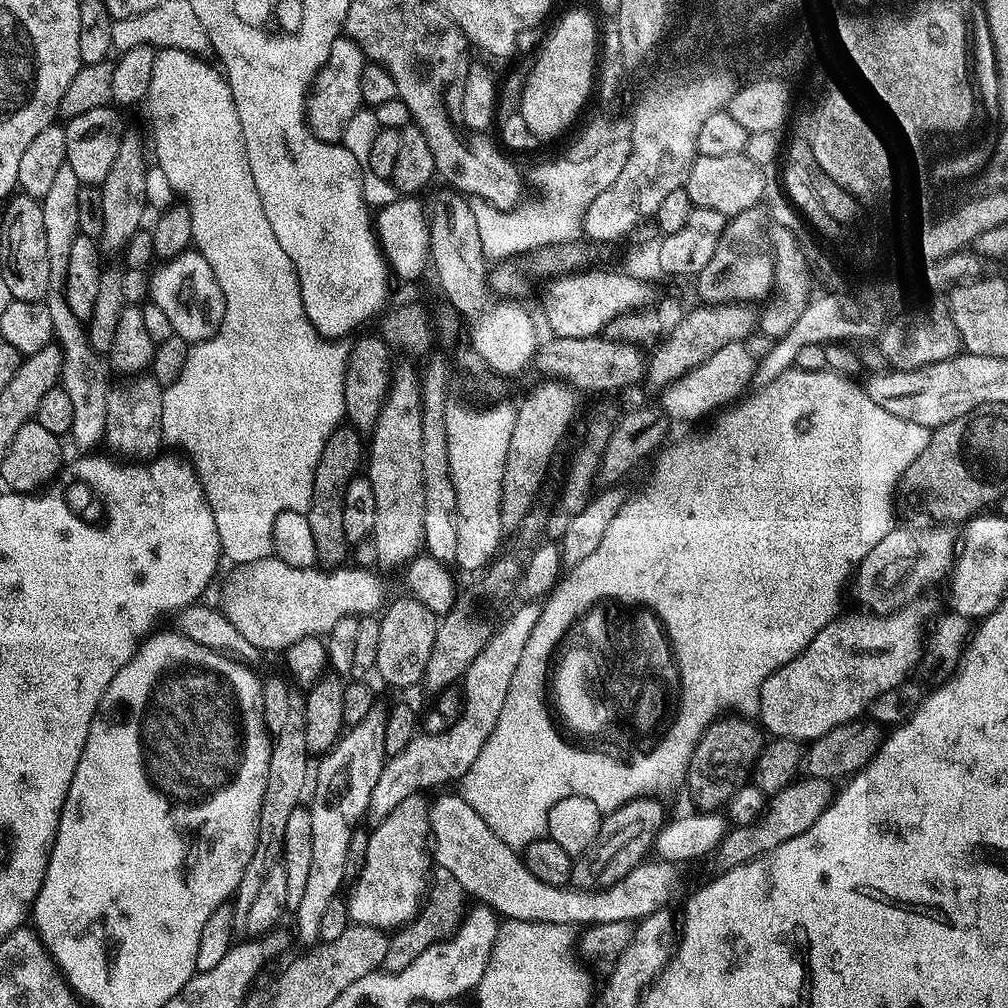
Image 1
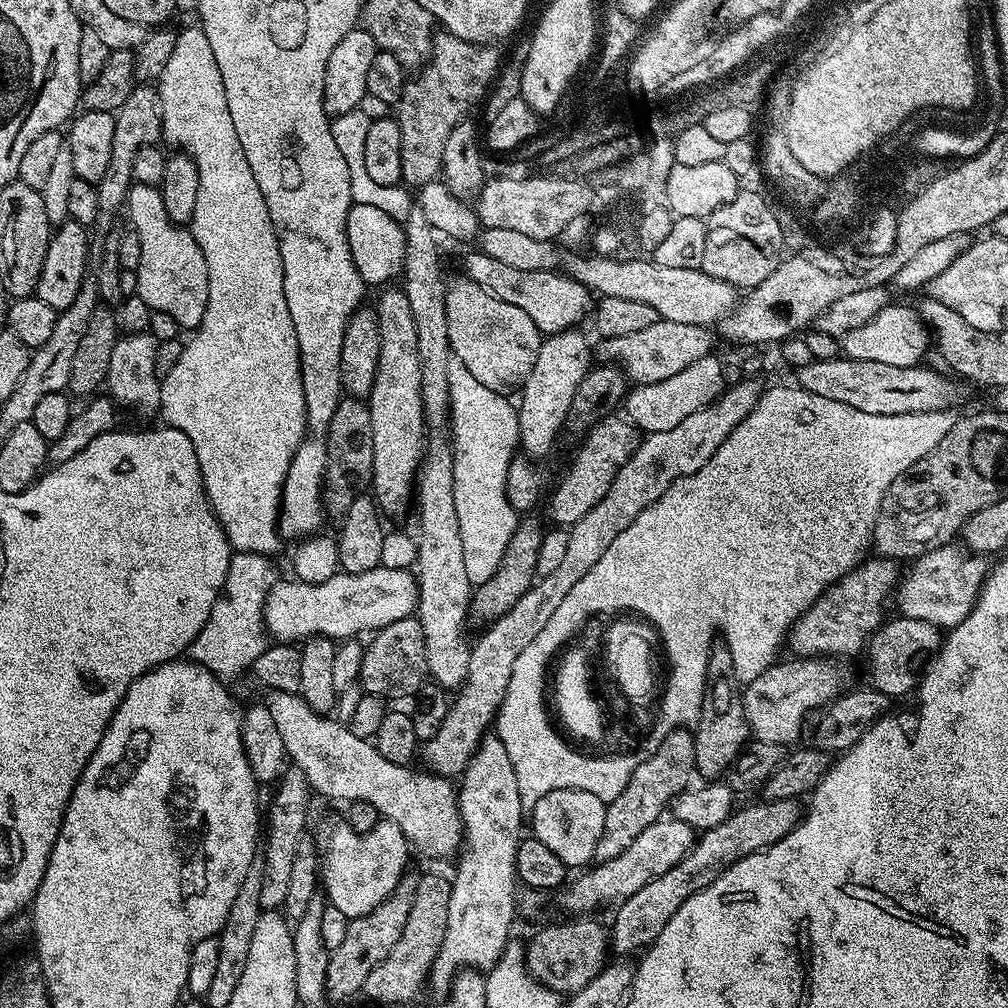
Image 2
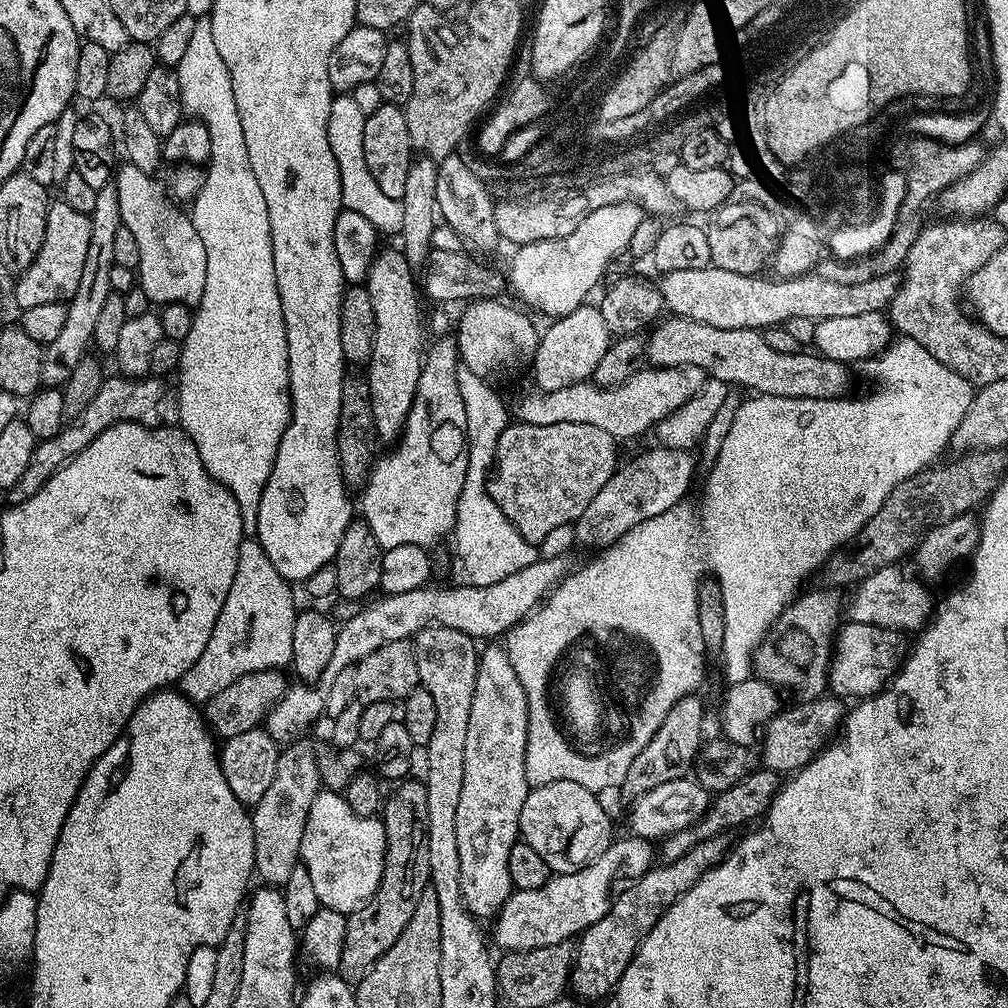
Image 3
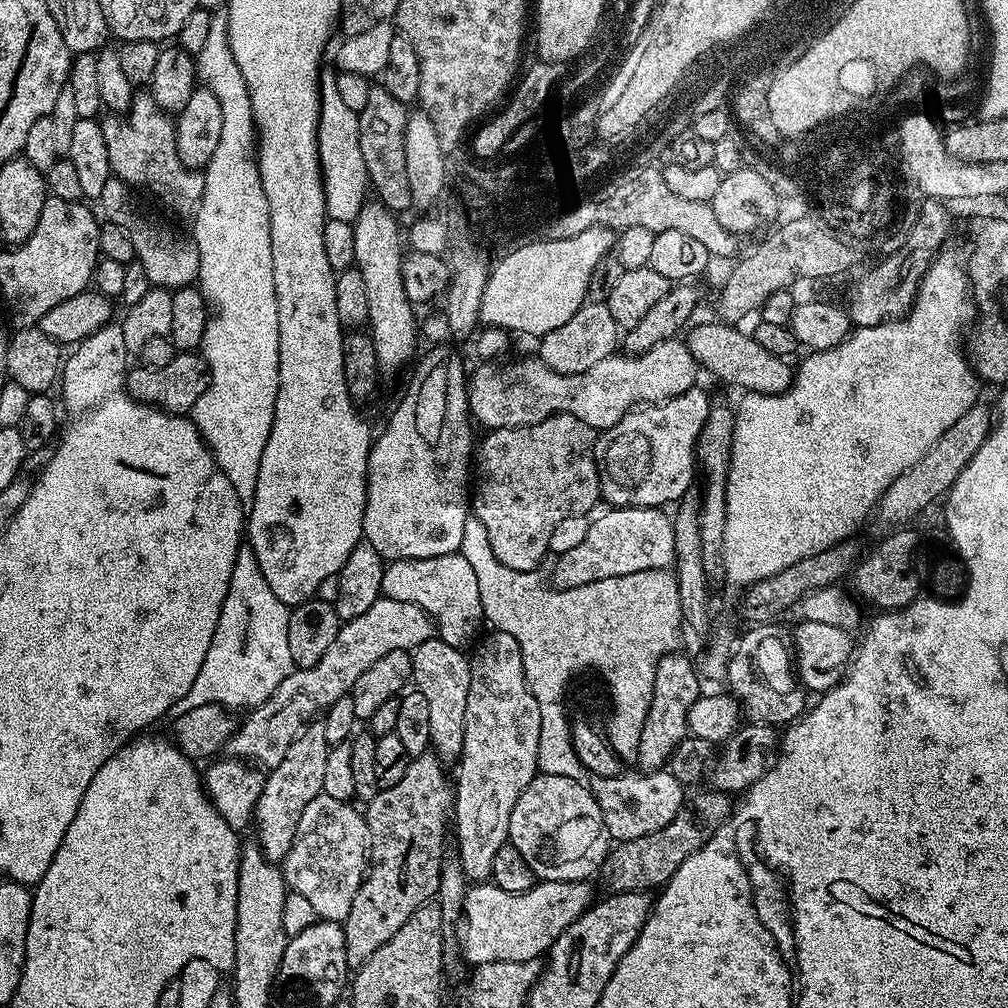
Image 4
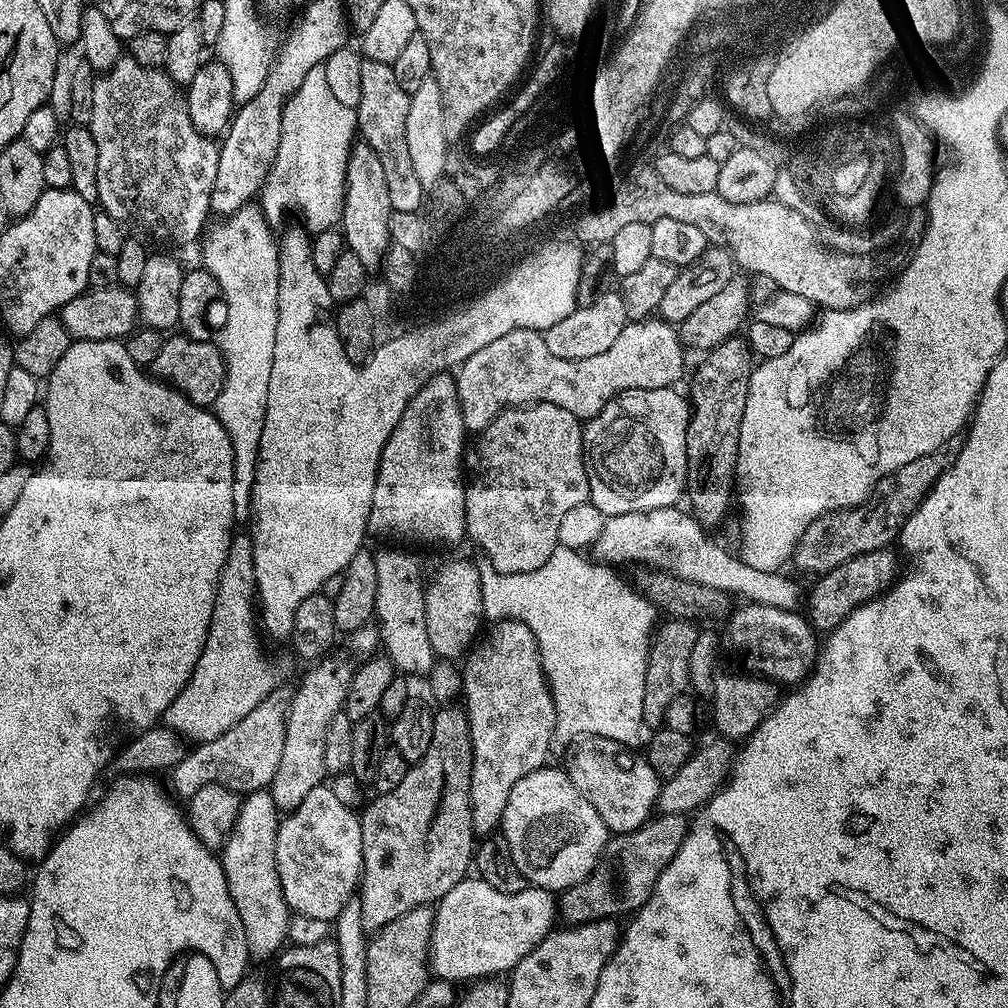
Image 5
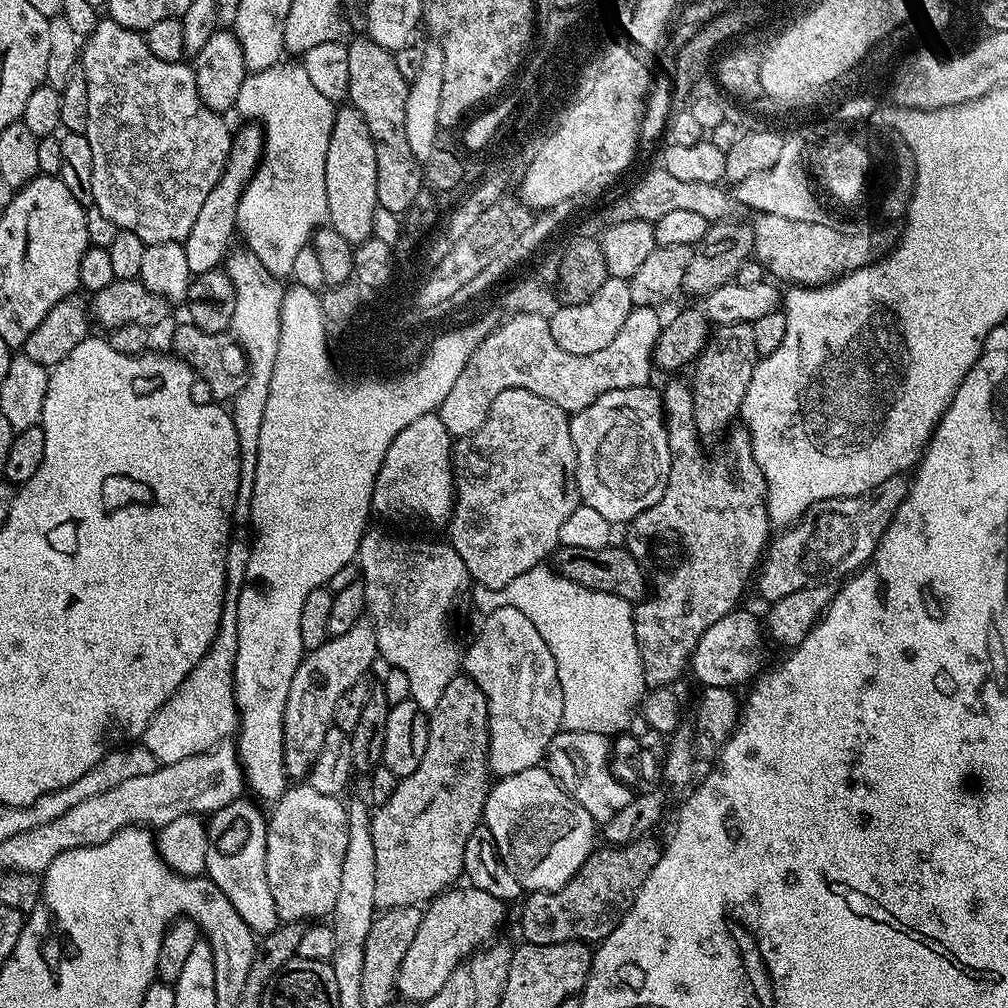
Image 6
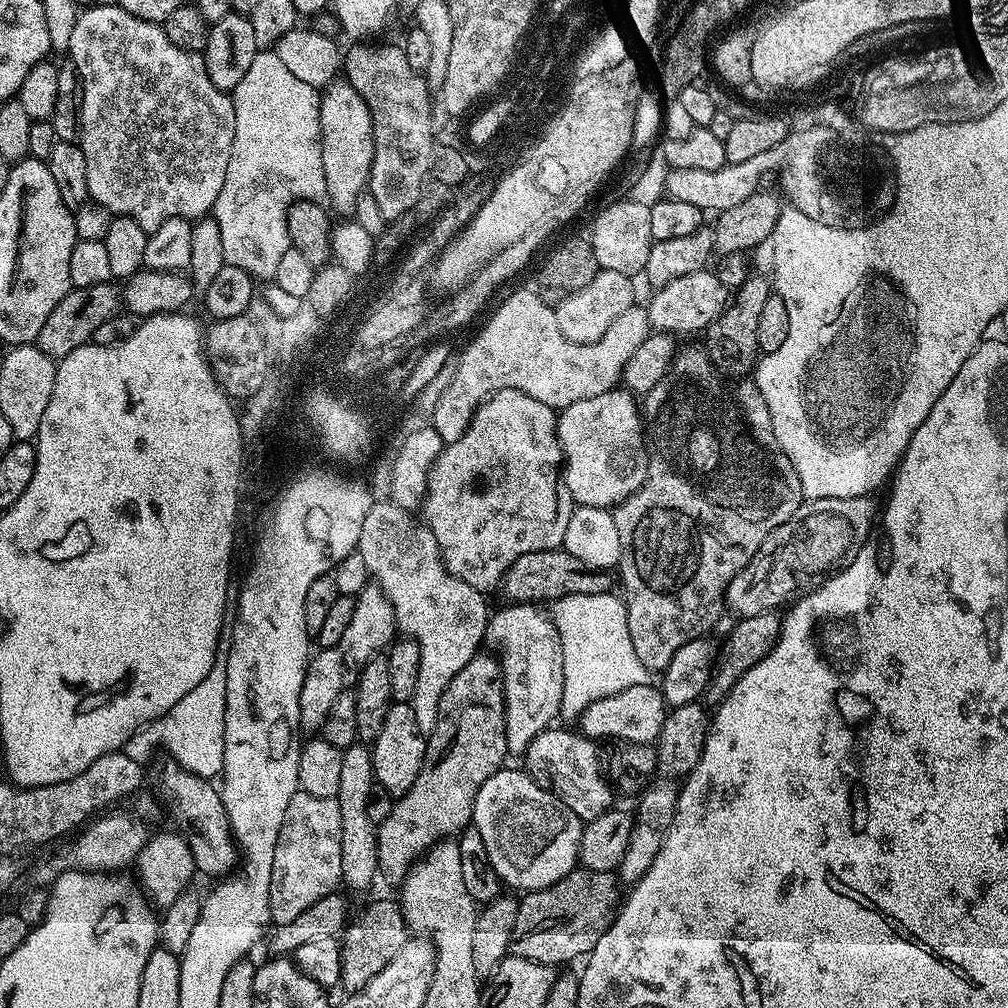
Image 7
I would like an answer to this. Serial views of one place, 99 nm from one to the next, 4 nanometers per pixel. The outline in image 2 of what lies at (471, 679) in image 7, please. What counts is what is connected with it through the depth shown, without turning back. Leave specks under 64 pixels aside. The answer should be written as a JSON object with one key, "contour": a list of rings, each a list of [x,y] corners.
{"contour":[[[406,874],[398,886],[368,916],[354,916],[346,926],[346,939],[339,946],[331,949],[328,957],[328,994],[333,1001],[344,1000],[347,996],[359,993],[363,989],[370,970],[394,950],[398,938],[406,927],[406,918],[410,914],[410,905],[414,902],[414,890],[417,877]]]}

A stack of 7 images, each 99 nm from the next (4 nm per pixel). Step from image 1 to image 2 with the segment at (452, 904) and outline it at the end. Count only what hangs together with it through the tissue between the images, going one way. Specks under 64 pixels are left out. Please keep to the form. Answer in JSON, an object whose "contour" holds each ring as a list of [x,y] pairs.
{"contour":[[[428,872],[416,881],[414,902],[410,905],[410,914],[406,918],[406,927],[394,945],[394,950],[370,970],[362,992],[376,1004],[408,1004],[420,991],[425,991],[428,973],[432,971],[434,958],[446,938],[446,918],[450,914],[451,879],[446,875]]]}

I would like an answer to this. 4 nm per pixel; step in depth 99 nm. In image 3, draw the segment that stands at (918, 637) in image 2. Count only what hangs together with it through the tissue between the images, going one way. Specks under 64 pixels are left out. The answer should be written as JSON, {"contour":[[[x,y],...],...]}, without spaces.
{"contour":[[[845,623],[839,629],[832,649],[832,662],[828,666],[828,688],[831,695],[837,698],[867,698],[881,692],[888,681],[900,671],[906,659],[906,644],[904,648],[905,633],[896,631],[895,628],[870,626],[869,624]]]}

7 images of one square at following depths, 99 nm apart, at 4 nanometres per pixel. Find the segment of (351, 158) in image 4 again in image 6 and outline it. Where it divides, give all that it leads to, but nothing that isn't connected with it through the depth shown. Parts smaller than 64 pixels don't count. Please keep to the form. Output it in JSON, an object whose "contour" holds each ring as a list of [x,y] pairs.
{"contour":[[[281,62],[270,66],[261,72],[252,72],[245,76],[242,82],[242,90],[238,90],[238,98],[236,99],[235,111],[241,112],[248,122],[259,122],[264,132],[264,150],[260,164],[256,168],[256,172],[252,176],[252,180],[245,186],[245,190],[238,202],[236,232],[238,236],[245,240],[247,251],[253,252],[258,258],[258,262],[262,262],[262,266],[266,266],[266,270],[270,270],[270,274],[277,278],[286,278],[292,276],[292,267],[294,266],[294,258],[298,252],[310,244],[312,236],[318,228],[323,228],[328,224],[328,207],[326,206],[326,150],[330,146],[330,130],[334,126],[334,118],[336,117],[337,105],[330,99],[324,97],[316,87],[314,82],[310,82],[310,78],[306,78],[306,70],[302,66],[296,68],[287,62]]]}

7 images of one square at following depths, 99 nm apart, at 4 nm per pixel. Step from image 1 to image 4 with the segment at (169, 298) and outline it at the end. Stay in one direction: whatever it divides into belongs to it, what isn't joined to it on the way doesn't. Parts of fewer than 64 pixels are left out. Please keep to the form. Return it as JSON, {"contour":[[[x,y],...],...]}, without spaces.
{"contour":[[[112,176],[102,189],[98,204],[104,207],[104,216],[128,228],[134,242],[136,260],[146,270],[146,278],[157,288],[175,290],[186,288],[197,283],[200,274],[200,254],[195,239],[187,235],[179,236],[172,228],[163,228],[160,224],[151,224],[140,216],[132,216],[132,196],[129,185],[117,176]]]}

